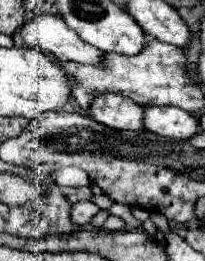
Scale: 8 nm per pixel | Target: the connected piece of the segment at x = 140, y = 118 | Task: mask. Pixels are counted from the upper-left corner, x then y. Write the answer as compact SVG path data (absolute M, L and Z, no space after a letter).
M98 95L90 117L116 131L144 131L144 107L122 95Z

